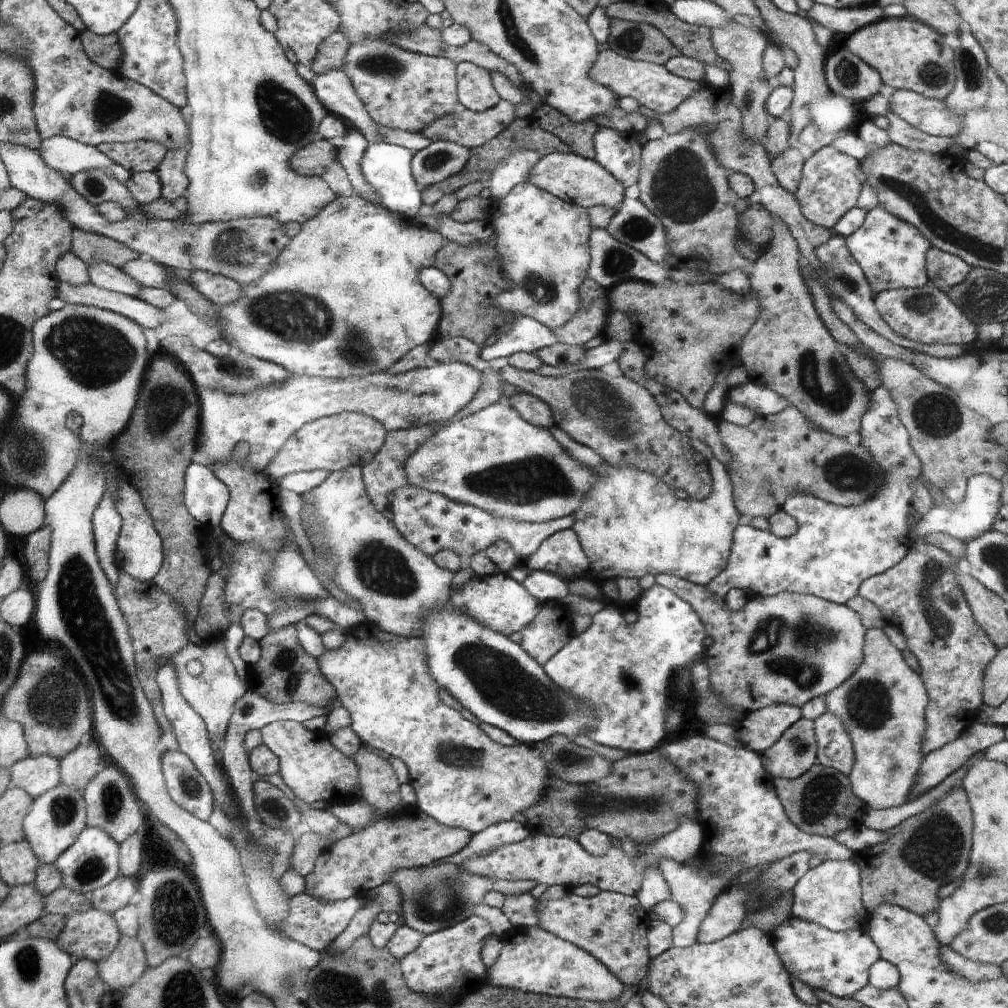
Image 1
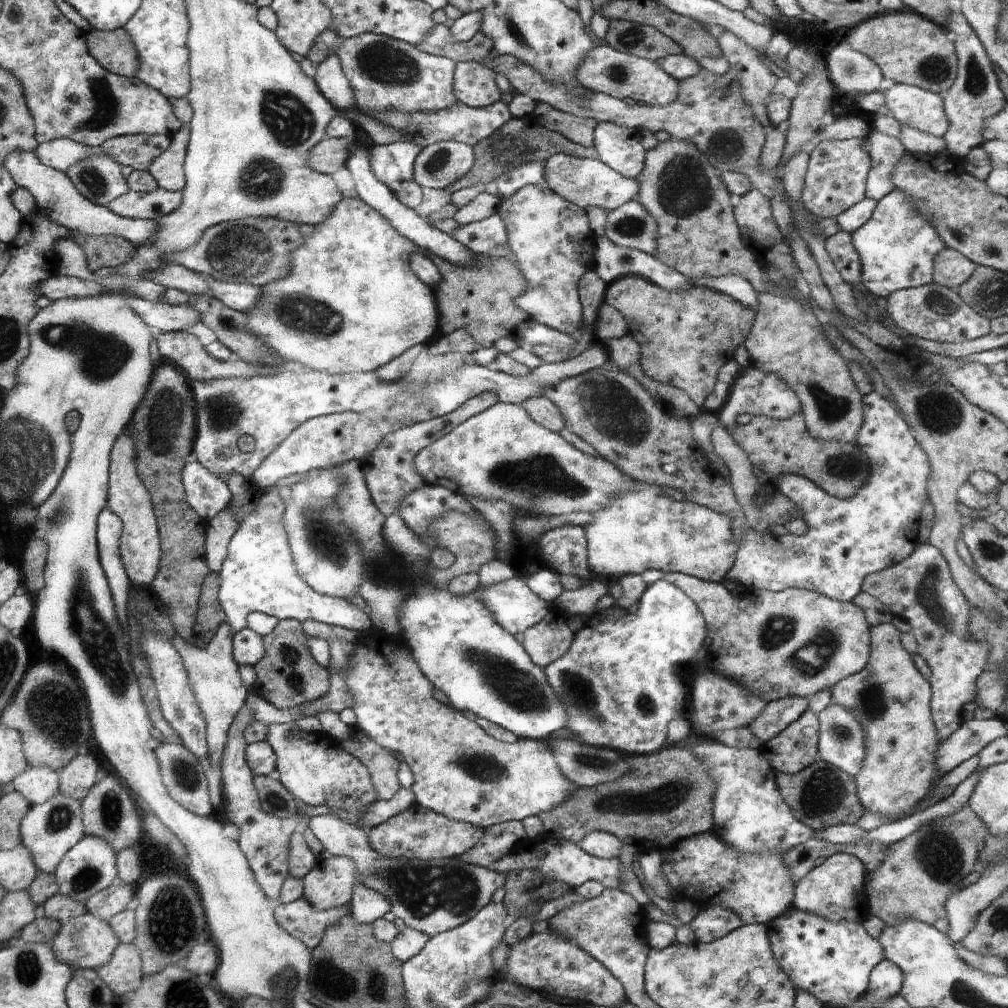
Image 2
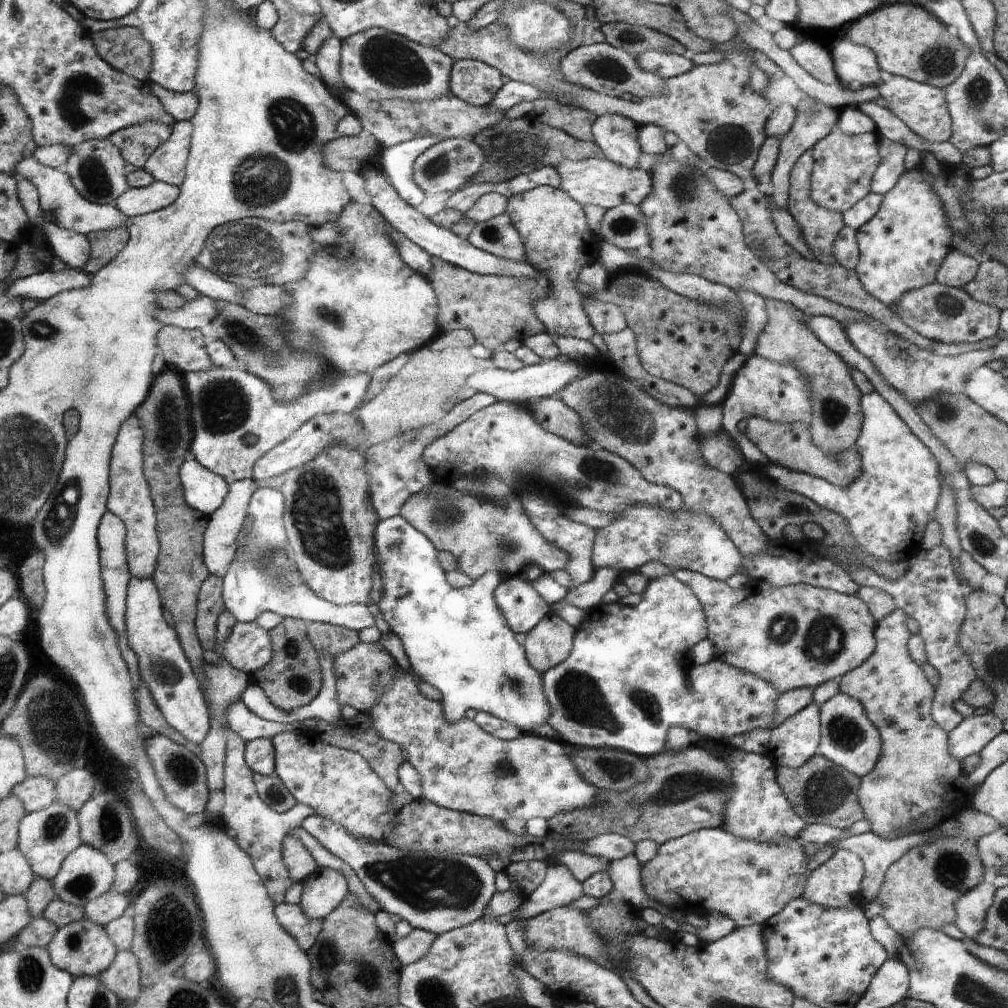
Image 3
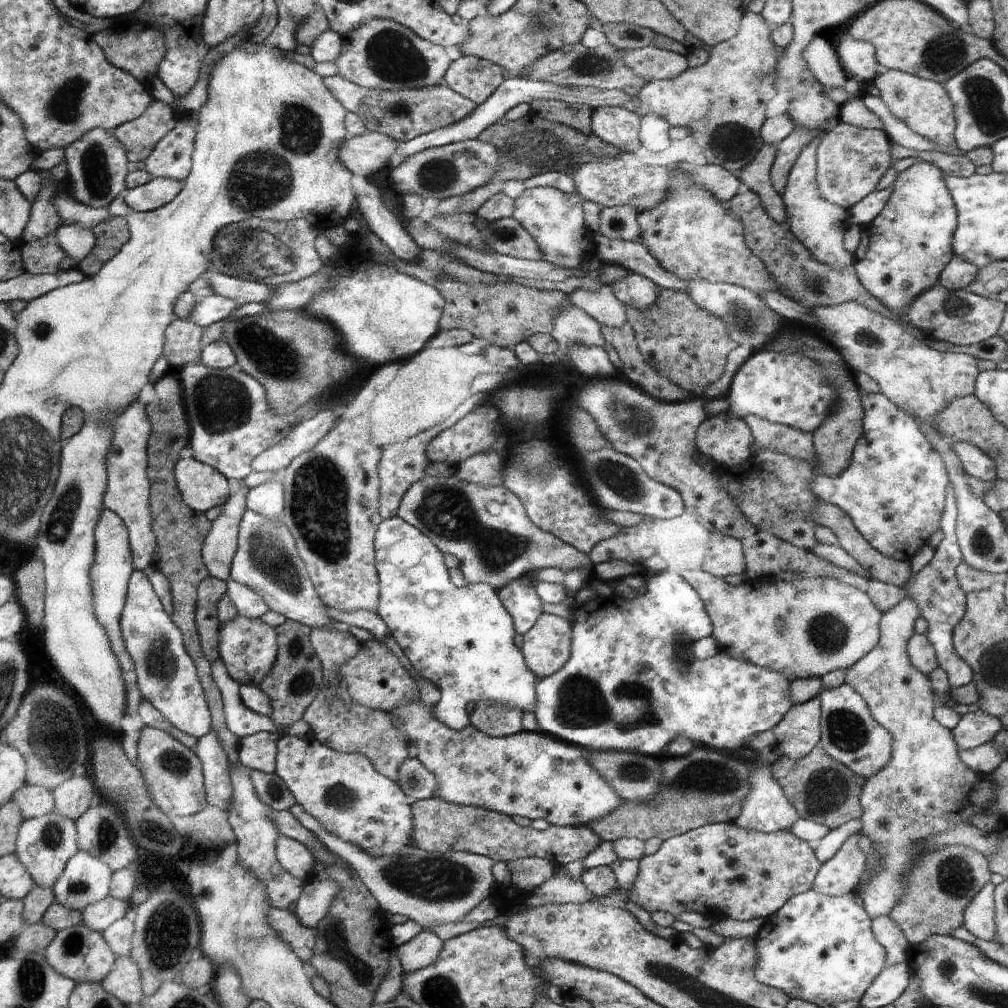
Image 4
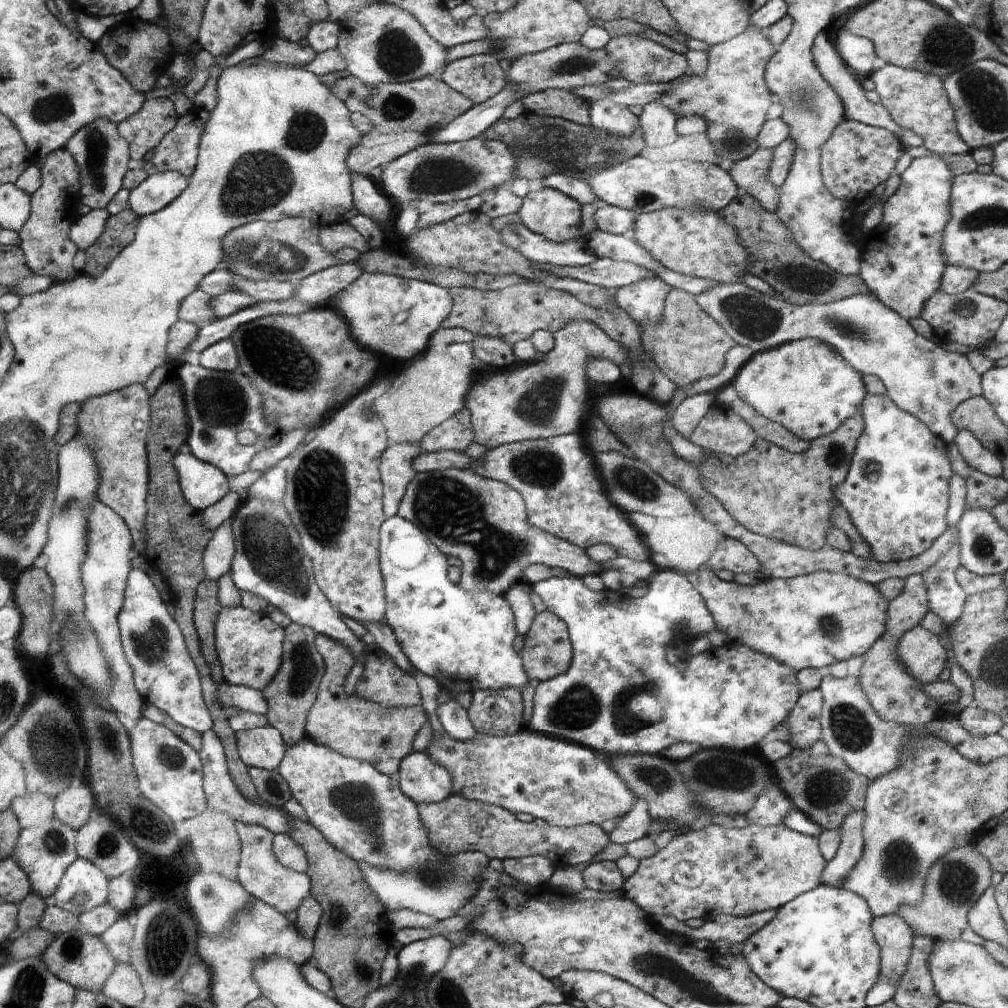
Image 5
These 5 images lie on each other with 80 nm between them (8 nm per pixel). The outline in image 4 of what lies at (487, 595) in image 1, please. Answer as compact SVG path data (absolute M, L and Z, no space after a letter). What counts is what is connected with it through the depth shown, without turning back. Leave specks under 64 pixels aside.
M527 578L516 579L498 589L497 593L512 617L515 631L525 635L542 614L542 601L534 583Z

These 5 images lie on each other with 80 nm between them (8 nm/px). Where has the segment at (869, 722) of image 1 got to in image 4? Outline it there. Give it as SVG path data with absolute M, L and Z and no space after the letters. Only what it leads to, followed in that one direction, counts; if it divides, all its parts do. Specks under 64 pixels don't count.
M905 593L902 600L893 606L892 608L886 609L881 616L881 621L879 622L880 636L879 643L868 653L865 657L862 657L856 664L853 664L845 672L845 682L849 684L860 696L867 702L868 708L871 710L874 720L889 730L893 736L892 752L890 757L890 762L881 768L876 774L873 774L870 778L866 779L866 782L861 788L860 804L863 808L862 816L859 818L861 822L860 834L866 837L870 841L870 846L872 847L872 852L874 856L873 865L867 870L868 874L858 882L855 886L854 894L858 894L863 900L864 908L869 914L870 918L879 917L882 915L889 915L890 911L906 896L909 873L911 868L915 864L915 859L919 858L923 852L928 850L923 850L920 848L923 841L926 838L930 838L948 828L953 828L957 824L970 825L973 824L973 816L976 815L991 815L992 817L999 818L1001 816L1001 810L999 809L999 804L997 803L997 786L993 781L992 773L979 773L972 770L965 762L958 756L957 744L955 743L953 734L950 729L942 726L934 718L934 694L936 693L932 689L932 683L930 678L923 675L919 670L916 670L912 664L910 664L910 659L908 658L908 653L906 650L908 639L915 633L914 632L914 622L920 618L920 609L917 602L911 597L910 593Z

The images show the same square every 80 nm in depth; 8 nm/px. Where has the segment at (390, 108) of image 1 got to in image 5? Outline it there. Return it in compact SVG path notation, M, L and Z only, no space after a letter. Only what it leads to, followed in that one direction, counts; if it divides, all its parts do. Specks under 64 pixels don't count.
M378 1L371 3L364 3L359 6L356 10L353 10L344 20L340 22L341 33L339 36L339 51L340 54L345 58L346 68L351 75L358 77L364 84L377 85L380 83L389 82L406 82L411 80L418 80L419 78L433 75L436 71L442 71L445 62L445 48L430 36L425 29L425 26L413 15L410 11L404 10L402 7L390 4L386 1Z

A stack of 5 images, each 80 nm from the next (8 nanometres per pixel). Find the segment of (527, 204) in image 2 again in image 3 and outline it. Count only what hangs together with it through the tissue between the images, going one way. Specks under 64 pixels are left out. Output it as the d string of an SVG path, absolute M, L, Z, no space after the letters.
M540 185L528 192L516 193L508 198L506 214L510 217L513 227L522 237L527 254L526 261L530 261L534 266L549 274L551 293L546 299L536 301L534 305L535 313L546 327L546 333L552 337L574 337L575 339L599 342L589 316L584 310L583 294L576 289L576 280L580 268L590 266L598 260L601 239L588 226L583 206L560 188L555 189L550 185Z

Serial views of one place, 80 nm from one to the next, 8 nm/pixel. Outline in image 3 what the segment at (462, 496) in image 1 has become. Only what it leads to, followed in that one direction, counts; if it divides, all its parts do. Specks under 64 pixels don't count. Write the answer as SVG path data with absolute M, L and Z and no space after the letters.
M496 401L455 426L448 434L443 434L431 442L422 454L424 462L432 474L444 484L452 484L456 478L464 475L500 476L512 488L518 482L542 482L554 486L554 492L566 503L580 504L578 507L592 509L603 513L622 513L634 507L661 507L669 513L682 508L682 495L666 485L648 482L640 471L625 458L599 447L572 444L559 436L544 430L523 406L509 402Z

